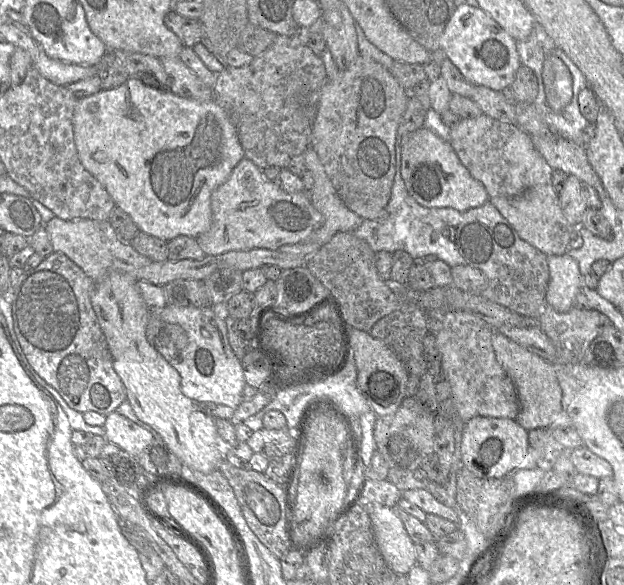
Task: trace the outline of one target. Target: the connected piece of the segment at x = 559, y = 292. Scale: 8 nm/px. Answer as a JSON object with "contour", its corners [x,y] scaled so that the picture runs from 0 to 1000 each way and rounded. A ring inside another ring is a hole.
{"contour":[[[909,432],[877,439],[880,484],[875,515],[893,533],[909,533],[923,516],[923,503],[933,497],[934,475],[925,446]]]}

